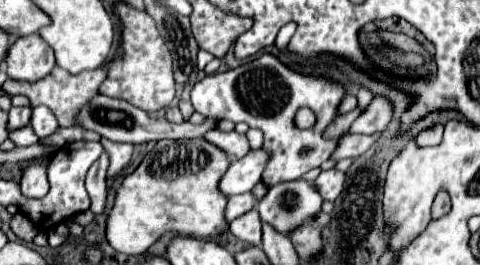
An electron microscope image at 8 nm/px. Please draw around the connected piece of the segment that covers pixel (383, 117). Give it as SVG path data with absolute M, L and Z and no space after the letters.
M374 97L374 101L358 115L358 119L350 125L348 133L360 133L360 135L372 135L386 129L392 115L390 101L384 97Z

